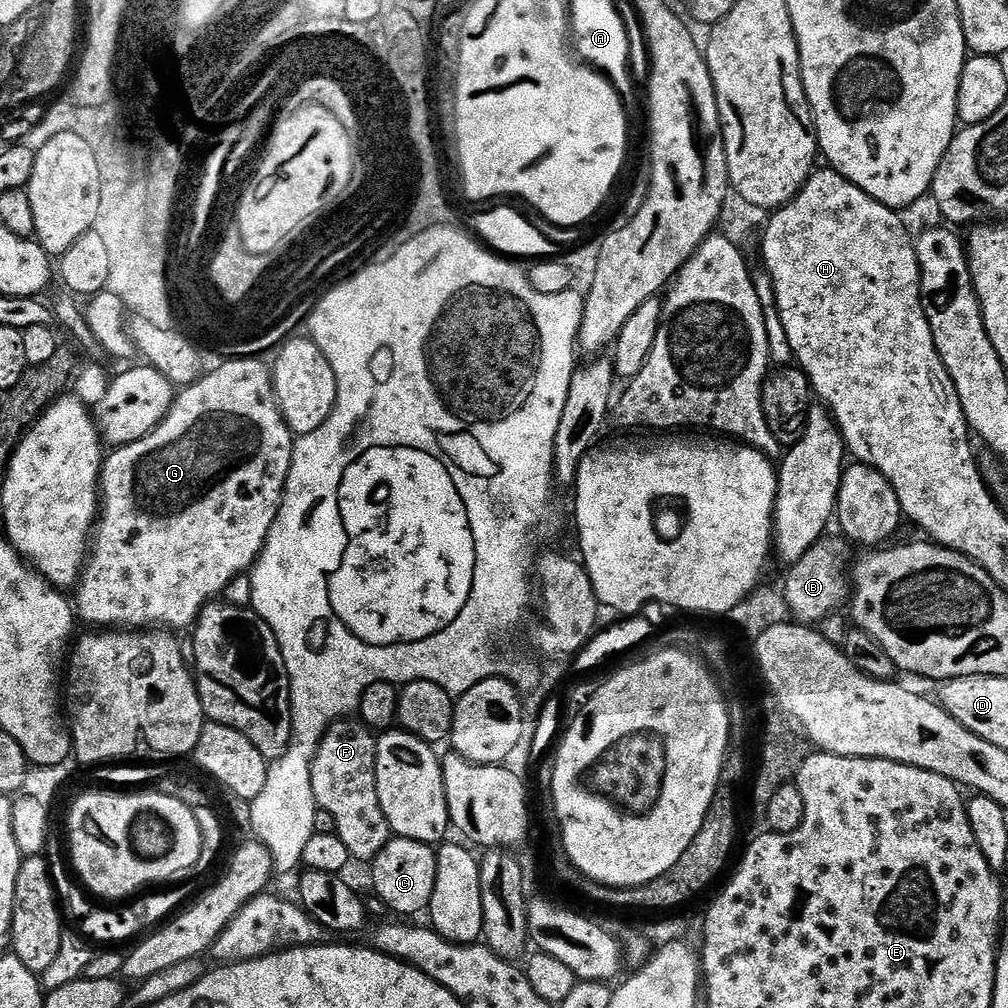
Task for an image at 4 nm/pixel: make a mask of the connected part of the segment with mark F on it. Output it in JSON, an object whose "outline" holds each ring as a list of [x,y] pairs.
{"outline":[[[345,718],[343,720],[337,720],[326,730],[326,734],[320,740],[318,750],[312,758],[312,765],[310,768],[310,786],[314,790],[314,798],[316,799],[317,809],[326,814],[330,814],[330,818],[334,818],[334,826],[336,827],[336,836],[342,838],[342,843],[346,845],[346,850],[350,850],[353,861],[370,862],[375,858],[382,850],[382,846],[386,846],[386,842],[391,840],[394,833],[390,822],[386,822],[386,814],[382,814],[382,802],[378,802],[378,786],[376,785],[376,742],[377,737],[374,735],[373,729],[366,727],[359,719]]]}

